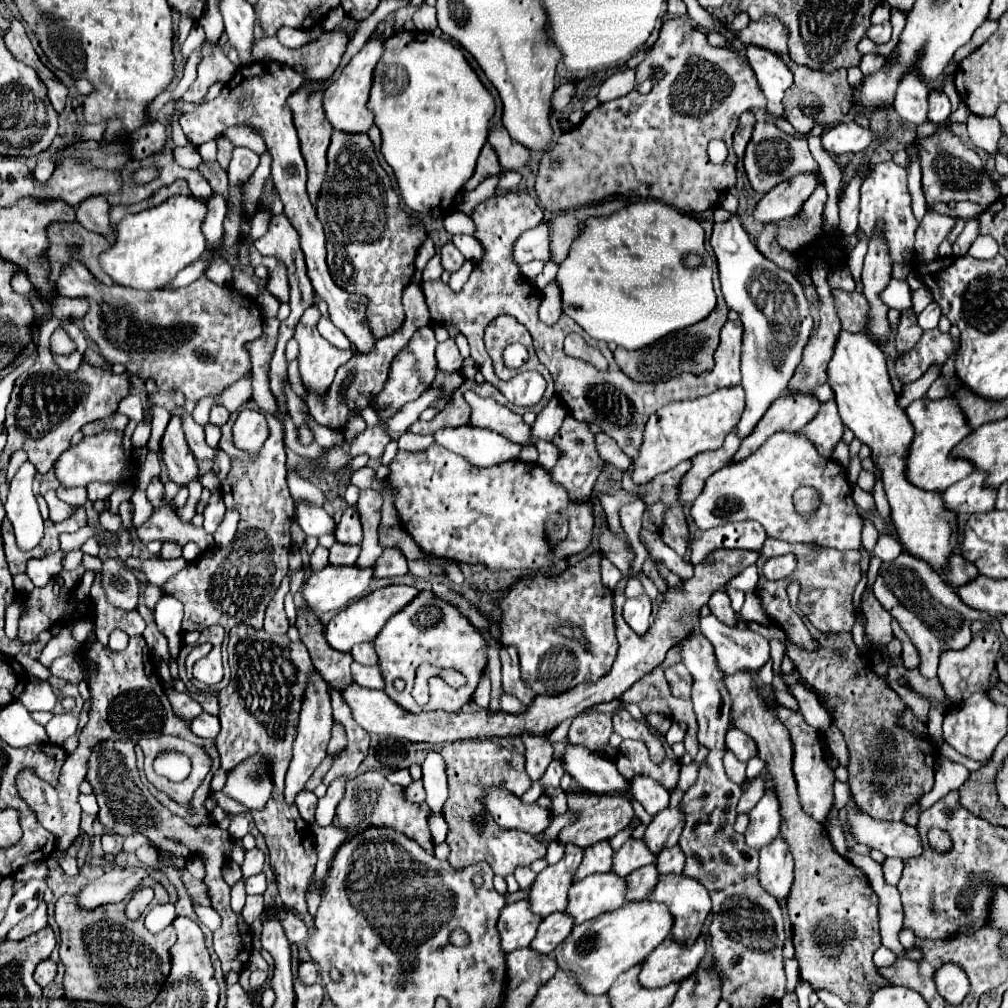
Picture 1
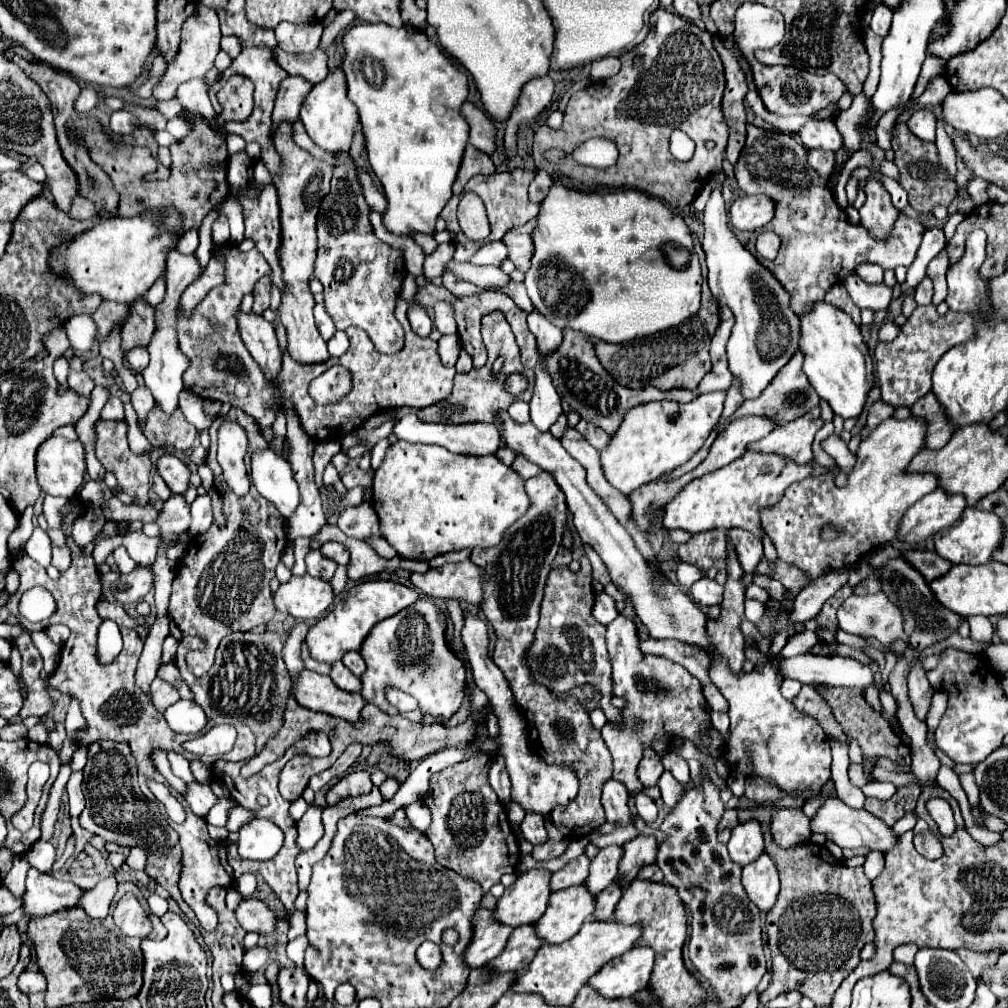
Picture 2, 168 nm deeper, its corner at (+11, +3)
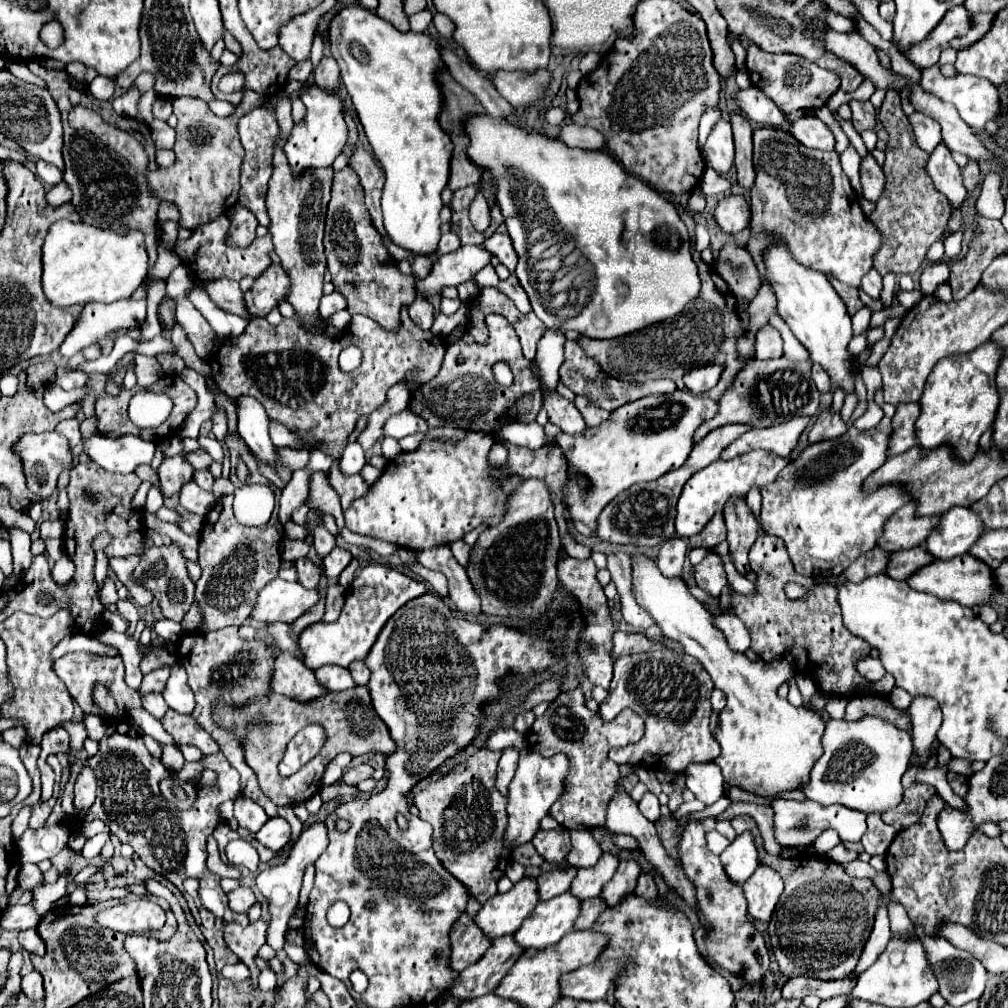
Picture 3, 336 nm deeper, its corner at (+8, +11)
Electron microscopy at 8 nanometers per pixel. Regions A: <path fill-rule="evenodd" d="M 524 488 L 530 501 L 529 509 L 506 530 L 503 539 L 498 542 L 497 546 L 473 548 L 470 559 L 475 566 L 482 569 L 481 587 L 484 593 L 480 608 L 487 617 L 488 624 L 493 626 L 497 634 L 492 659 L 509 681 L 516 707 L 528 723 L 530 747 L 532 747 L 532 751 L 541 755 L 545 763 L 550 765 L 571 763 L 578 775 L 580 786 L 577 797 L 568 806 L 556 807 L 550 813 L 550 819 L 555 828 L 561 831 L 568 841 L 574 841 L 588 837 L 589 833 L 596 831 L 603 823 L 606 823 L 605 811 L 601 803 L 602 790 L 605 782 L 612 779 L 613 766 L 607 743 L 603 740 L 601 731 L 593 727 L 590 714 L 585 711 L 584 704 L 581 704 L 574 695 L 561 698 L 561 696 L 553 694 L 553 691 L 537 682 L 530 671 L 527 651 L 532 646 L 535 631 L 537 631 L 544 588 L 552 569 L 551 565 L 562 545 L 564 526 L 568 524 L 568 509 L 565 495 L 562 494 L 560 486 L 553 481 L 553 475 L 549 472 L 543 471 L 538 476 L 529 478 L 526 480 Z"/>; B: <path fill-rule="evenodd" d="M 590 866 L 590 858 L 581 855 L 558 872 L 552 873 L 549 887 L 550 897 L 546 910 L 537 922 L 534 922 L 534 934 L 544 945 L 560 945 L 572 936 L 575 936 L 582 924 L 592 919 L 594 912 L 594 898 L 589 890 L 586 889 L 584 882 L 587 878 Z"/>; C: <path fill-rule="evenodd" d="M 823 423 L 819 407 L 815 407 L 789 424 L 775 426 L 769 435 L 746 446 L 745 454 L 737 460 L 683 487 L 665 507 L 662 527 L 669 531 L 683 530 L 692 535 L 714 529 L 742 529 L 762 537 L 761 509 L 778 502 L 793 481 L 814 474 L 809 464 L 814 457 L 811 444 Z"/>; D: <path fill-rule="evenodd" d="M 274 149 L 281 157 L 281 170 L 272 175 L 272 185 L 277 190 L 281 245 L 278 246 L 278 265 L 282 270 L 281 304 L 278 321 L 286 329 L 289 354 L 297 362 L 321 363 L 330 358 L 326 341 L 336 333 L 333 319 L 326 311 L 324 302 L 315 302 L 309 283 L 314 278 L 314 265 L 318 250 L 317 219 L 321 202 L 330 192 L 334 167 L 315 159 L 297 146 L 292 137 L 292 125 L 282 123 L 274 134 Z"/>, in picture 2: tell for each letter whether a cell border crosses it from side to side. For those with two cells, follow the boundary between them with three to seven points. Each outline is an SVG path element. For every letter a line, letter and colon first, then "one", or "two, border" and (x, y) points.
A: one
B: two, border (583, 884), (558, 889), (551, 893)
C: two, border (746, 451), (776, 453), (798, 464), (808, 463)
D: two, border (316, 304), (313, 307), (316, 328), (326, 340)

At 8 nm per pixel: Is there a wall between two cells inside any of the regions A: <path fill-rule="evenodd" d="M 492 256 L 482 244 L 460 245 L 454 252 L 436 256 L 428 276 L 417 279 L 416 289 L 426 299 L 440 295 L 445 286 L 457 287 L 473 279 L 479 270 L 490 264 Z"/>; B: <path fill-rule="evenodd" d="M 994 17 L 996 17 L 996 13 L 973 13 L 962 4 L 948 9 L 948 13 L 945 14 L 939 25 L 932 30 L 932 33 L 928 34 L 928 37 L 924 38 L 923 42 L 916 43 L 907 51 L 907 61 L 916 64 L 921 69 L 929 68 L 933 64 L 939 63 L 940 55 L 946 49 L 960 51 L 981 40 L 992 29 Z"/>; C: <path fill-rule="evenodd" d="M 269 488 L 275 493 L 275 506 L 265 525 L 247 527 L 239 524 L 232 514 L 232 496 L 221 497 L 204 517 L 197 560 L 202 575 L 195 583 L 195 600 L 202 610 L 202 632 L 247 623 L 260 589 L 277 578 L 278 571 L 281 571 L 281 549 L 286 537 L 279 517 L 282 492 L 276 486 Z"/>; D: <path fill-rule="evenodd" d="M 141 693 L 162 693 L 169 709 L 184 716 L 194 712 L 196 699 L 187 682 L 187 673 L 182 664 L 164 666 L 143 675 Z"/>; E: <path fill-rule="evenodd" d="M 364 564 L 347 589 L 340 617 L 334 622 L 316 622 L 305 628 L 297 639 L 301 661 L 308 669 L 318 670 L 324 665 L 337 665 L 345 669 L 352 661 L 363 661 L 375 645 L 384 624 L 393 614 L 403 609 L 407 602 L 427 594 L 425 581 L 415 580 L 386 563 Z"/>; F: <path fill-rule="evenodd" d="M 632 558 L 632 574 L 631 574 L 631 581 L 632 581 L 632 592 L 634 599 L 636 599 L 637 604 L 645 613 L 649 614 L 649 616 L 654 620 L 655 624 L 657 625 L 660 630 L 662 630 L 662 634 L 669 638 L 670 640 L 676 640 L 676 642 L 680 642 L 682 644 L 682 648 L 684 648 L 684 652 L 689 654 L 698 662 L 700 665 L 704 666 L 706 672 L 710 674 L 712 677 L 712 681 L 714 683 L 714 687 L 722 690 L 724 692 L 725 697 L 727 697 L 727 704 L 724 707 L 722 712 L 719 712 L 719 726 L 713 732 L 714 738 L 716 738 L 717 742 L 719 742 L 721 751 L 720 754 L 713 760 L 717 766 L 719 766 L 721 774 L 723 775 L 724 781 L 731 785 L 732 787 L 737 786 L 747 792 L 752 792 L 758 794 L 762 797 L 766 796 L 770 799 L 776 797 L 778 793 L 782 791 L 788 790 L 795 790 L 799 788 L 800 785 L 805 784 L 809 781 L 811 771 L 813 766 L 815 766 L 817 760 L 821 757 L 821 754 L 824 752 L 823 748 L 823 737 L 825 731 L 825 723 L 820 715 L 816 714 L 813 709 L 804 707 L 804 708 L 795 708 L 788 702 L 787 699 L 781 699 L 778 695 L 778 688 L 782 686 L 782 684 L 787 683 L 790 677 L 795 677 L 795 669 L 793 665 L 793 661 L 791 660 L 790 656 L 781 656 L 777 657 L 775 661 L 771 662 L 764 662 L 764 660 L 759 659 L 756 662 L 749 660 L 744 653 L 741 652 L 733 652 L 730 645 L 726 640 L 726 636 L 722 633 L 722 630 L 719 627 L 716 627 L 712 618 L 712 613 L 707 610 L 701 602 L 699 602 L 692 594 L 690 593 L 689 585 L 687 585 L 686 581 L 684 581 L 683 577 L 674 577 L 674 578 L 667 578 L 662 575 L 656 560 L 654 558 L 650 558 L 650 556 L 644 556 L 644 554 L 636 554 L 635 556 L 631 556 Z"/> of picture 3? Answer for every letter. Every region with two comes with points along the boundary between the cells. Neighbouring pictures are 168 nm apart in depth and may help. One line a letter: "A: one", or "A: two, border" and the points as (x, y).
A: one
B: one
C: one
D: two, border (171, 667), (167, 680), (163, 692)
E: one
F: one

